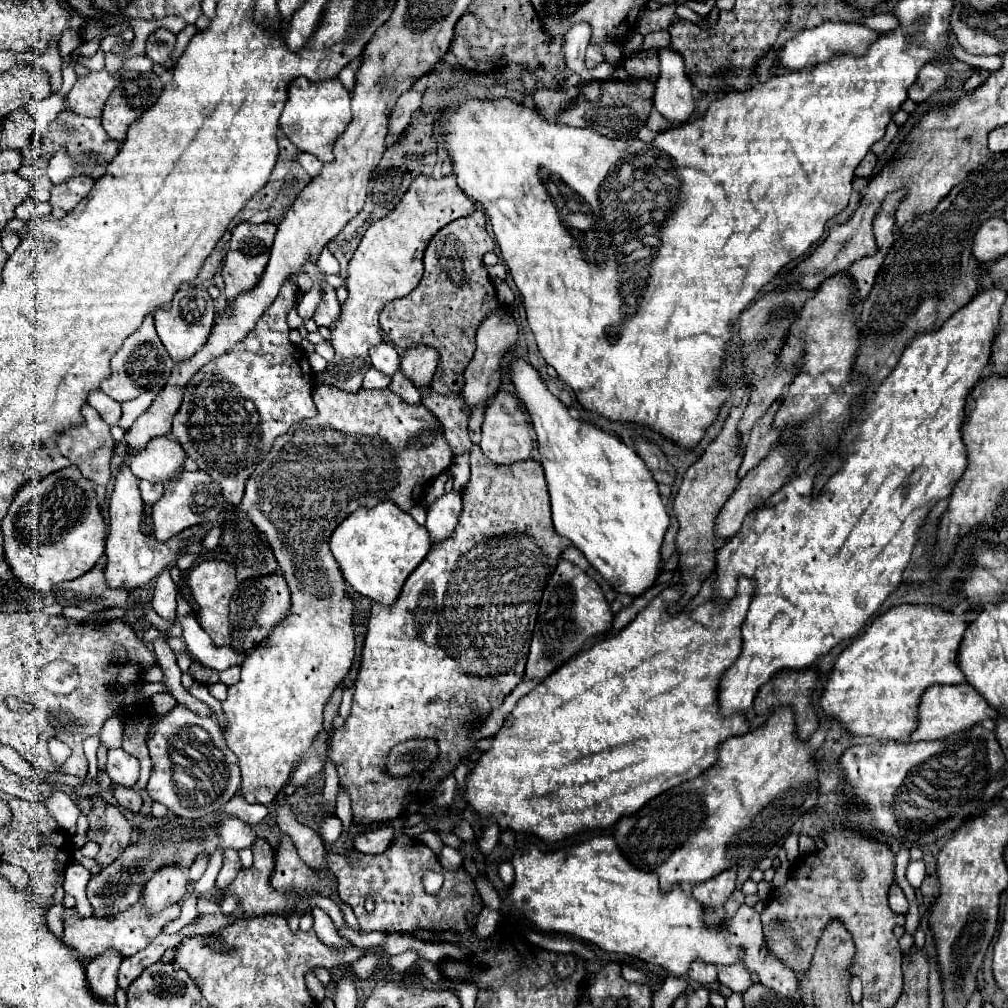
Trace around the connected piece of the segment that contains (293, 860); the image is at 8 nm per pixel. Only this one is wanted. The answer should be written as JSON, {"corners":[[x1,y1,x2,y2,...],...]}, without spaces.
{"corners":[[289,835,281,837,281,849,277,853,277,863,275,871,271,875,271,885,277,891,289,891,289,889,299,889,299,891,317,891,319,887,319,873,309,869,301,857,297,855,297,849]]}

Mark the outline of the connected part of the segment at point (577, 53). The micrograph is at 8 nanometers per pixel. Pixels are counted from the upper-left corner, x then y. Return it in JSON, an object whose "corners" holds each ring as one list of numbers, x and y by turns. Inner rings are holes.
{"corners":[[575,23,567,35,565,35,565,45,563,53,567,59,567,69,573,73,585,73,585,51,591,39,591,27,587,23]]}

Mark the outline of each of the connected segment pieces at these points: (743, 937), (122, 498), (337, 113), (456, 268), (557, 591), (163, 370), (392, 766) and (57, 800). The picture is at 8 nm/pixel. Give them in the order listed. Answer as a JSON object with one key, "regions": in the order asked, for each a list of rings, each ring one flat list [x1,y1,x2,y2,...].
{"regions":[[[593,837,553,853,543,853,537,845,527,845,525,853,513,857,511,863,515,867,511,901,543,931,577,935,599,945,603,951,633,955,659,965,675,977,683,977,695,959,713,965,743,963,769,989,785,997,797,993,801,975,795,969,771,951,767,951,767,959,759,957,759,949,767,947,767,941,761,917,753,907,743,903,733,917,721,915,721,927,713,931,705,921,705,909,699,901,687,897,681,885,673,885,667,893,661,893,655,873,635,869,619,853,613,837]],[[127,461,121,463,119,475,115,479,115,491,109,501,109,537,107,537,107,549,105,549,105,577,111,587,127,587,135,589,141,587,141,583,149,583,155,579,163,569,171,567,171,563,177,561,181,555,181,549,187,545,187,539,203,539,205,529,193,527,185,529,179,535,173,537,173,543,159,543,151,539,149,535,143,535,141,529,135,529,135,485,137,481,131,481,131,473,127,469]],[[299,77,289,87,289,99,285,103,285,109,281,113,281,129,289,137,291,143,297,145,299,151,311,153,319,157,323,163,333,161,333,145,337,137,347,129,351,123,351,93,343,87,341,81,329,79,311,83,305,77]],[[483,211,451,221,435,233,425,249,425,273,419,287,407,297,391,301,379,315,381,329,393,345,401,349,429,345,439,351,441,359,433,375,431,391,459,393,463,389,463,371,473,359,477,327,489,313,503,307,483,267,483,255,489,251,495,251,495,241,485,229]],[[561,561,551,575,543,599,539,603,537,625,531,641,531,651,525,667,525,679,545,679,551,671,559,669,567,659,581,653,583,643,597,635,603,635,613,625,613,611,603,595,603,589,595,579,591,579,583,569,569,561]],[[149,315,141,329,135,331,131,337,127,337,127,341,123,343,123,347,113,355,111,359,111,377,107,381,101,383,103,393,107,393,111,399,123,403,129,399,135,399,139,393,143,391,159,391,163,389,163,385,167,383,167,377,171,375,173,369,173,361,169,357,169,353,165,351,163,343,159,341,157,333,155,333,155,325,153,325,153,317]],[[411,739,395,745,385,761,385,773,391,777,407,777,411,773,427,771,435,757,439,757,439,747,433,739]],[[53,789,51,791,51,799,45,801,47,809,51,811,51,815,55,817,55,821,67,831,67,833,75,833,77,829,77,817,81,815,79,807,59,789]]]}

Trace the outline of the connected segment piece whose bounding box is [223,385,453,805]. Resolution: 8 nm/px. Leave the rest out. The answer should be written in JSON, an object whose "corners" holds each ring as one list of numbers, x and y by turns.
{"corners":[[321,385,321,387,317,387,313,391,313,401,315,401,315,405,319,409,317,417,295,423,289,429,289,433,285,433,285,435,275,439,275,445,271,447,269,455,257,465,255,473,249,477,247,489,245,489,245,495,243,495,243,501,241,501,241,511,247,517,251,517,255,527,267,537,267,541,269,541,269,545,271,545,271,549,275,553,275,559,277,559,277,563,279,563,279,567,283,571,283,577,287,579,289,591,291,591,291,613,287,617,283,617,283,621,279,621,279,625,273,627,269,637,255,651,251,651,247,655,245,663,241,665,239,683,229,687,229,697,223,701,223,711,225,711,227,721,229,721,229,729,225,731,225,741,227,741,229,749,239,757,239,767,241,767,241,777,243,777,241,793,245,795,245,799,249,803,261,803,261,805,273,803,277,793,289,781,291,771,297,767,297,763,303,759,307,749,313,745,315,737,323,731,323,707,329,701,329,697,333,695,335,687,349,675,351,665,353,665,353,655,355,655,353,611,355,611,355,605,353,605,353,599,347,593,347,583,343,579,343,573,341,573,337,561,331,557,331,549,327,545,329,535,335,531,335,527,343,519,347,519,359,507,367,507,369,509,369,507,375,507,381,501,393,501,395,505,401,505,403,511,409,511,411,507,415,507,423,499,429,483,453,463,451,447,447,445,447,441,443,437,443,429,441,429,439,421,435,421,435,415,423,405,409,405,407,401,403,401,395,393,391,393,391,389,375,389,375,391,361,389,359,393,347,393,347,391,339,391,335,387,329,387,329,385]]}

